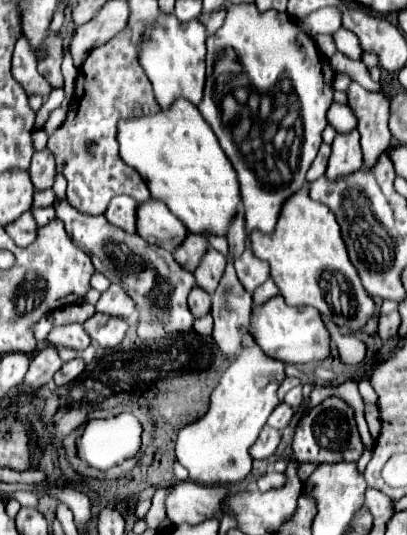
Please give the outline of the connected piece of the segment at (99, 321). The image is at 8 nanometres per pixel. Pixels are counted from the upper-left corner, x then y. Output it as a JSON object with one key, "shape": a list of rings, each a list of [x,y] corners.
{"shape":[[[96,313],[84,323],[84,329],[100,347],[118,347],[126,335],[128,323],[122,317]]]}

